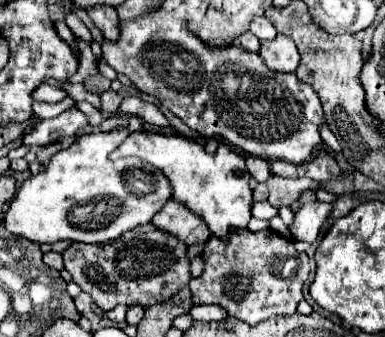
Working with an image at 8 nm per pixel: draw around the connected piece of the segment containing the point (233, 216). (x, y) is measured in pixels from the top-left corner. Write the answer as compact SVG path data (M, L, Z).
M136 132L130 134L114 152L112 160L138 156L148 160L152 166L160 168L170 184L172 184L172 198L188 204L194 212L200 212L204 222L208 224L210 232L222 240L228 240L230 228L246 228L252 212L252 190L248 186L250 174L246 172L244 158L232 152L226 144L220 144L216 156L208 154L202 144L188 140L180 134L152 134L152 132Z

